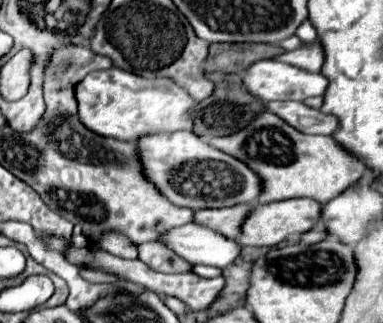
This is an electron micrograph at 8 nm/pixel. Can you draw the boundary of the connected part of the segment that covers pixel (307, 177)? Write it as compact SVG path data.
M270 111L258 115L246 129L230 137L210 139L210 145L244 161L252 171L256 171L262 177L264 189L262 197L258 197L258 203L272 203L292 197L310 197L324 205L326 201L346 191L352 183L356 183L366 171L364 161L340 147L340 143L336 143L334 137L300 133Z

